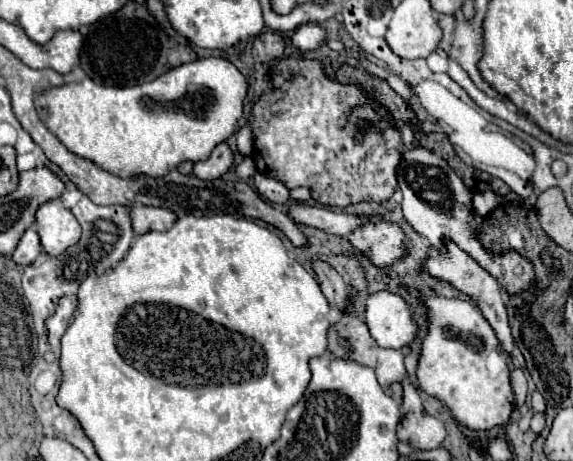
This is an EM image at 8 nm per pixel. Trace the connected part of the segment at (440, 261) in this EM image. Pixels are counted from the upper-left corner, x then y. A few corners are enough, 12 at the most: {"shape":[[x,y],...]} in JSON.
{"shape":[[452,241],[426,259],[432,277],[470,295],[512,353],[502,291]]}

